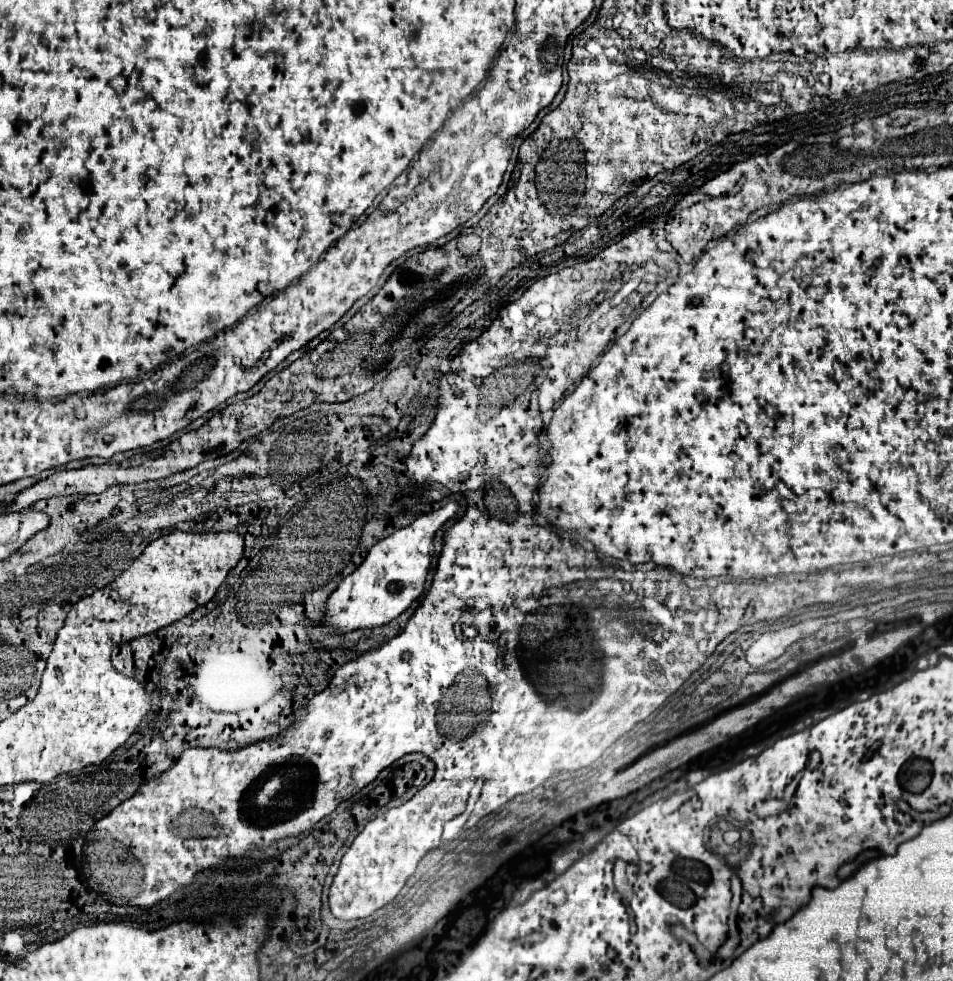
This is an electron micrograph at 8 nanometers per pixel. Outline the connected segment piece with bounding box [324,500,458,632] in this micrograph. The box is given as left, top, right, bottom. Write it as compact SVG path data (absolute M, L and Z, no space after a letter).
M450 500L446 506L416 518L410 526L390 534L370 548L364 564L348 574L328 598L324 626L328 632L350 632L354 628L384 626L406 612L422 594L430 562L434 558L436 532L458 512L458 502Z

